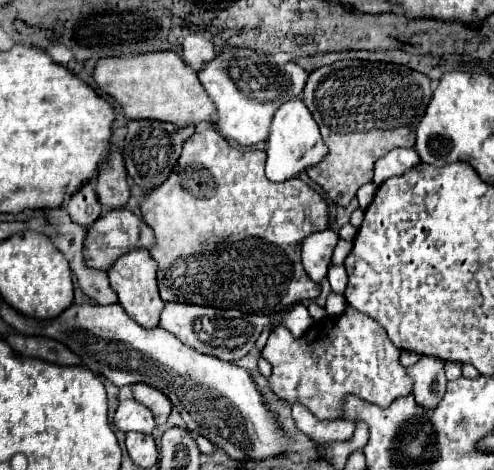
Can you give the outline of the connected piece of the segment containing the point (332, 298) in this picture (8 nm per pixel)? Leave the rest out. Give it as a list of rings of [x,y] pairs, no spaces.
[[[330,293],[328,295],[328,303],[326,303],[326,313],[330,315],[330,317],[340,317],[342,315],[342,311],[344,311],[344,307],[346,307],[346,301],[344,301],[344,297],[342,295],[336,295],[336,293]]]

